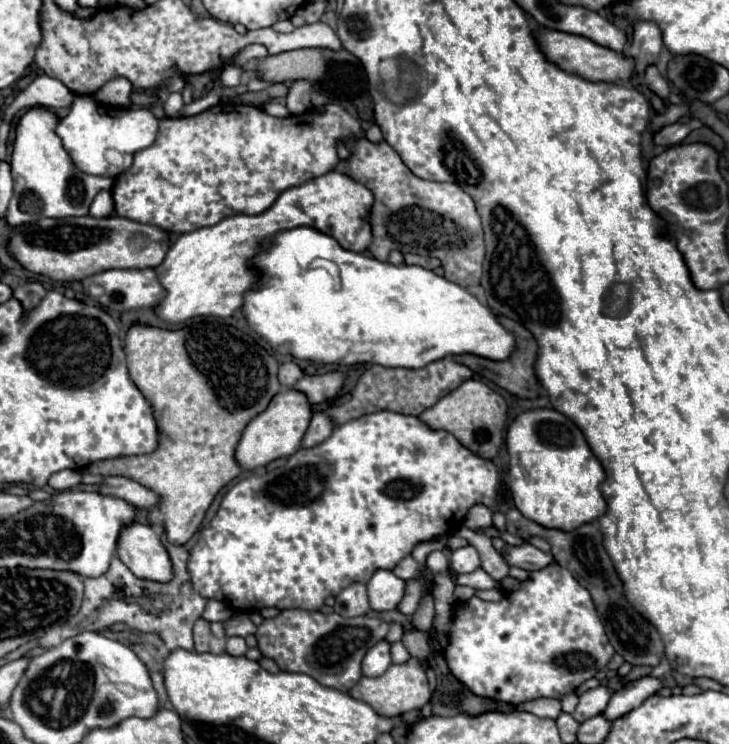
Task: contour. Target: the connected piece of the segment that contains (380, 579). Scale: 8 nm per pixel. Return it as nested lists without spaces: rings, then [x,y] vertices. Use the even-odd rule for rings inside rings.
[[[376,571],[368,581],[368,599],[374,611],[392,611],[404,595],[404,581],[392,571]]]

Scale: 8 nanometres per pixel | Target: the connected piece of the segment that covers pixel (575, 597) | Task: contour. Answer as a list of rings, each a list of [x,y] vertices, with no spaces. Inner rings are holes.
[[[548,565],[540,571],[532,571],[518,591],[508,591],[496,603],[472,597],[466,603],[458,603],[452,619],[450,645],[444,651],[444,659],[452,675],[464,683],[474,695],[488,697],[518,705],[524,701],[550,697],[562,699],[572,693],[580,683],[594,677],[598,669],[606,669],[614,655],[602,623],[590,599],[590,593],[572,577],[572,573],[560,565]]]

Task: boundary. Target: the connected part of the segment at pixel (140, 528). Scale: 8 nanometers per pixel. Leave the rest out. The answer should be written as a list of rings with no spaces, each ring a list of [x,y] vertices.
[[[126,525],[120,533],[118,555],[122,563],[140,579],[168,583],[174,577],[172,559],[160,535],[150,525]]]

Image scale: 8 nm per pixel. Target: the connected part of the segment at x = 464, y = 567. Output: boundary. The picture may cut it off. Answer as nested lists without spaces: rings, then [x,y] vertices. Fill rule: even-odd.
[[[472,545],[456,549],[456,551],[452,551],[450,567],[454,573],[470,573],[480,567],[480,553]]]

